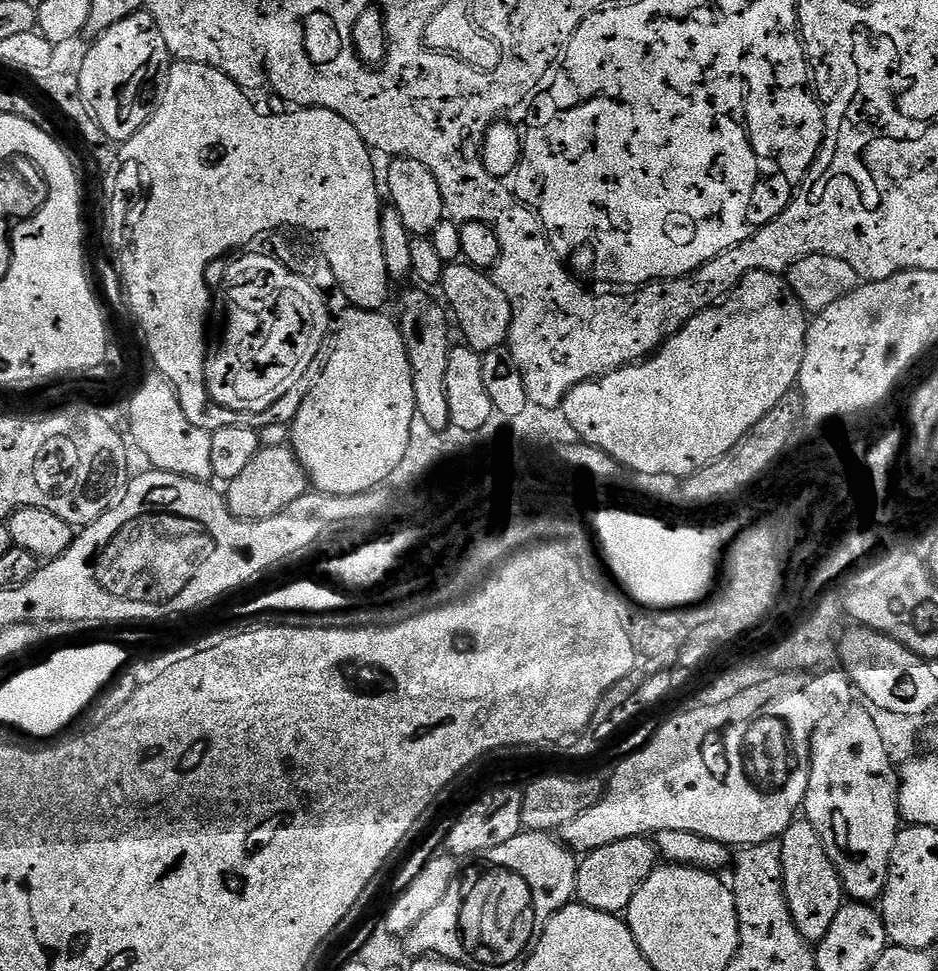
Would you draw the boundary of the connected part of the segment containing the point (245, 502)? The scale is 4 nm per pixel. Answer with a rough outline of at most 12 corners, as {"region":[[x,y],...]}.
{"region":[[291,447],[261,448],[227,481],[228,509],[243,520],[286,510],[309,491]]}

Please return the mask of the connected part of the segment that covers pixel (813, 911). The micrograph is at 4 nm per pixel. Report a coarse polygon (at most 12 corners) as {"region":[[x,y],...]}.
{"region":[[797,818],[779,837],[784,893],[818,942],[846,902],[818,830]]}

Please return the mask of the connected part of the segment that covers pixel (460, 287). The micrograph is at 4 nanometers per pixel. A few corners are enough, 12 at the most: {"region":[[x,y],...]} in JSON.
{"region":[[445,267],[439,287],[464,335],[485,353],[507,341],[512,307],[491,275]]}

